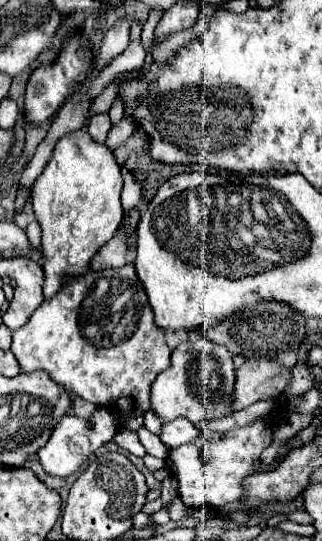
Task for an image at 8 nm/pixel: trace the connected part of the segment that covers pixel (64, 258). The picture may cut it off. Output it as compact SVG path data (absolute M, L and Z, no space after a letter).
M85 129L67 133L55 143L47 167L31 189L33 211L43 229L45 299L55 297L61 289L61 275L83 275L91 257L115 235L123 219L121 189L123 177L113 151L105 143L93 141Z

